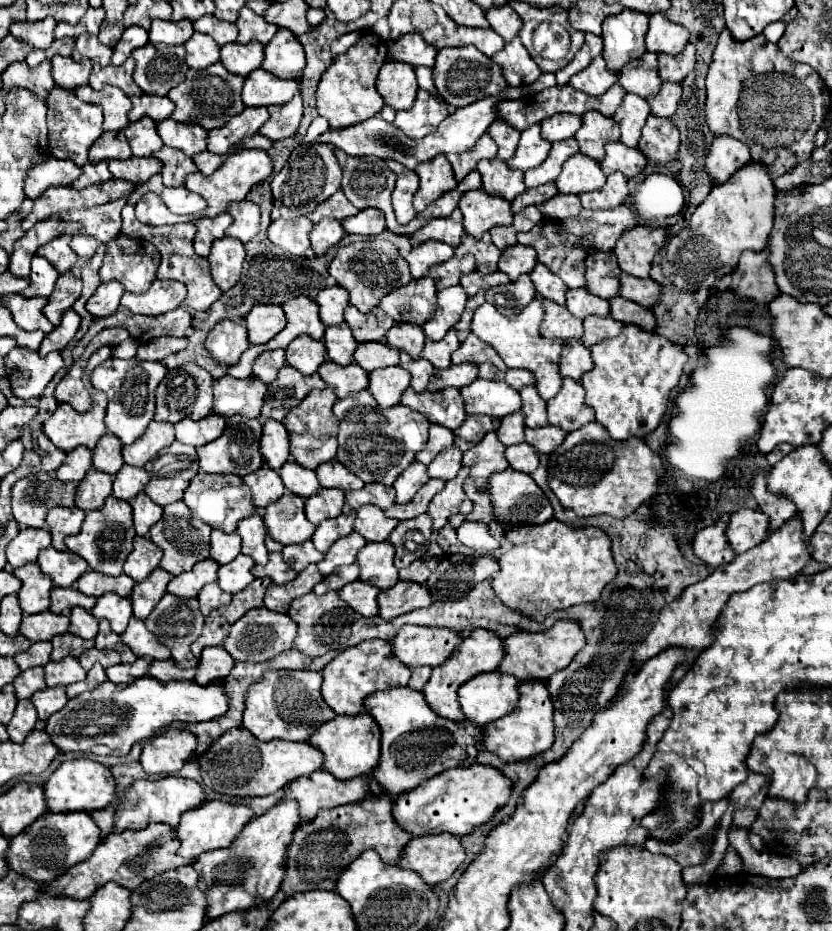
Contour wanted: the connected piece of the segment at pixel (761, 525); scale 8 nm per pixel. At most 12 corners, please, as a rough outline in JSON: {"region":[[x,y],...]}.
{"region":[[740,509],[728,523],[734,553],[768,537],[770,519],[760,509]]}

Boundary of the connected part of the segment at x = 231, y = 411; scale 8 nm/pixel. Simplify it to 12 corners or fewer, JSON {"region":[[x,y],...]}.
{"region":[[258,377],[214,381],[214,413],[260,417]]}

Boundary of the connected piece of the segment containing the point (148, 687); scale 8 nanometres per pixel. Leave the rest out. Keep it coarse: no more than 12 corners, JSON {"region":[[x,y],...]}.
{"region":[[104,681],[46,721],[60,753],[128,755],[228,709],[222,683]]}

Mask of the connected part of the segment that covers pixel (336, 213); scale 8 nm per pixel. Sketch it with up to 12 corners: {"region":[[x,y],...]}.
{"region":[[336,191],[308,215],[312,223],[324,217],[342,221],[358,213],[342,191]]}

